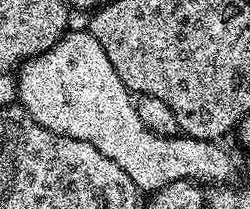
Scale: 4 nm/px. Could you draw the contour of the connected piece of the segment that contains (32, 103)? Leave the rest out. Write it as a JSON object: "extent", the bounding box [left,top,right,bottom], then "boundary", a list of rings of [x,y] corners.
{"extent":[16,29,232,193],"boundary":[[[87,29],[69,30],[46,53],[27,60],[18,71],[16,94],[19,106],[38,125],[59,135],[94,145],[98,153],[110,157],[110,161],[114,161],[130,176],[133,188],[141,193],[157,191],[179,179],[203,181],[205,184],[231,180],[228,178],[232,175],[232,159],[227,149],[220,147],[224,145],[210,139],[191,139],[183,133],[171,137],[155,135],[142,125],[133,92],[128,90],[122,77],[118,77],[114,65],[110,65],[110,57],[106,57],[102,45]]]}

